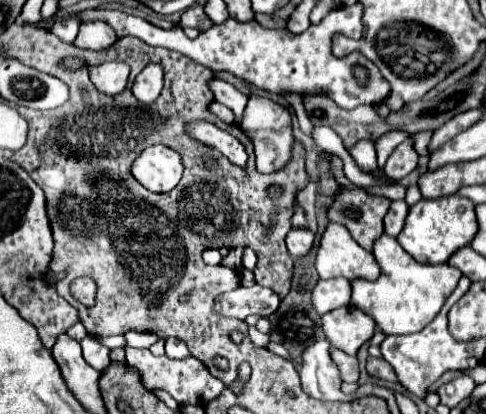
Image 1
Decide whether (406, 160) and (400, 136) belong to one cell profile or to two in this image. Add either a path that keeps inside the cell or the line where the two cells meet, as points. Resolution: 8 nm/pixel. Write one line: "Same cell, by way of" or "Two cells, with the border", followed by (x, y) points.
Two cells, with the border (382, 169), (384, 164), (386, 164), (386, 160), (390, 158), (390, 154), (404, 140), (408, 139)

